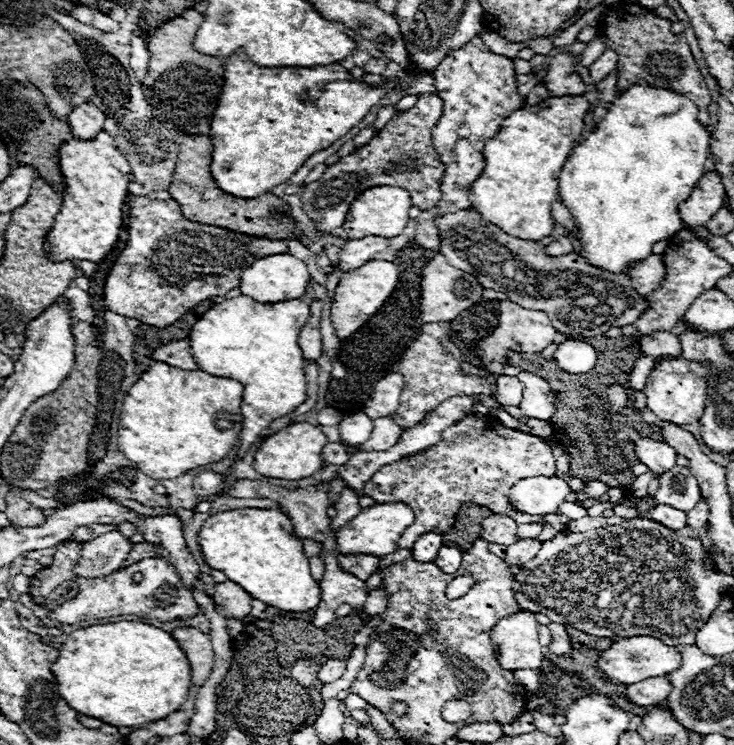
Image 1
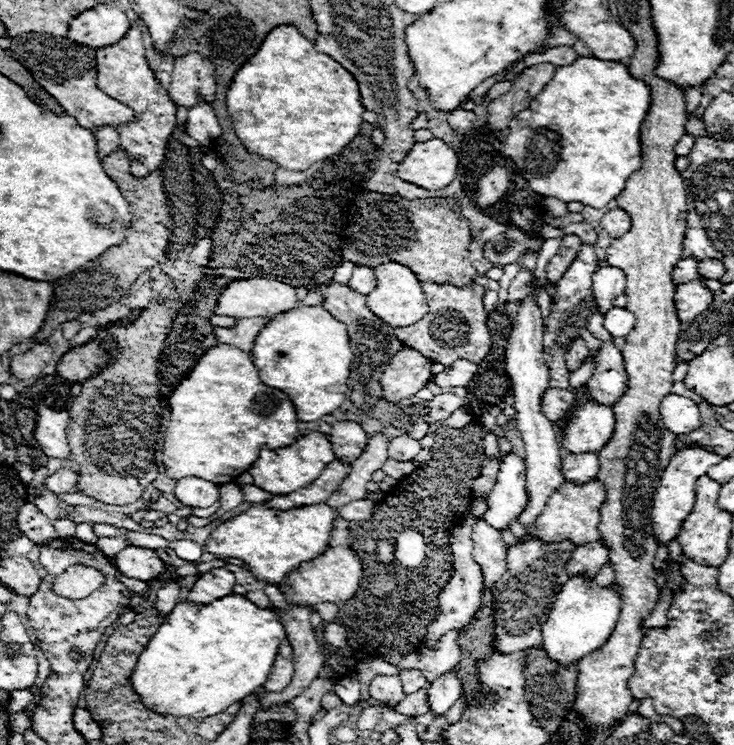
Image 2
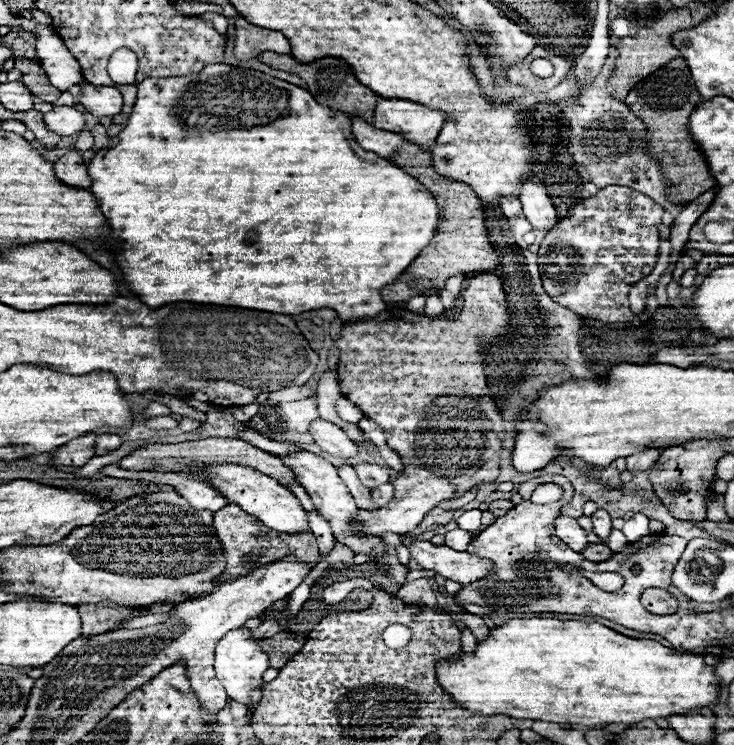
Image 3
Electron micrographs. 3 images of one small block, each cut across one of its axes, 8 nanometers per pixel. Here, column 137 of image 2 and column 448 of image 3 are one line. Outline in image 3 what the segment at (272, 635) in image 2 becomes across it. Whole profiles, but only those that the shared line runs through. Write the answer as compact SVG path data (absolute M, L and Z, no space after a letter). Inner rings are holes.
M526 618L526 620L508 620L506 624L498 626L490 632L490 636L484 642L478 642L474 654L460 654L460 658L440 664L438 680L440 686L454 696L458 704L464 704L464 708L472 712L480 712L484 716L490 714L506 714L510 718L530 718L530 720L542 720L542 722L556 722L556 724L580 724L580 726L598 726L598 724L638 724L644 720L658 720L668 716L680 716L684 712L706 708L718 702L718 676L712 666L704 662L704 656L692 654L692 652L676 652L674 648L666 648L656 640L646 638L628 638L624 634L618 634L598 622L580 622L580 620L552 620L552 618Z

